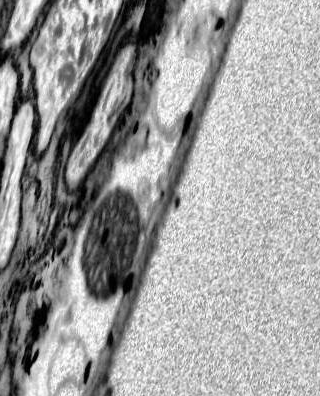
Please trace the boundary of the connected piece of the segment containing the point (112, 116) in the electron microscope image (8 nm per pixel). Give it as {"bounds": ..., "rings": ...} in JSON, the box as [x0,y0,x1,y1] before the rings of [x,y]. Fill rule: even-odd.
{"bounds":[65,40,137,192],"rings":[[[129,40],[125,46],[119,48],[119,52],[117,52],[117,56],[113,60],[113,66],[111,66],[111,70],[109,70],[109,74],[107,74],[107,78],[103,82],[103,88],[101,88],[101,92],[97,96],[97,102],[95,102],[95,106],[93,106],[93,110],[89,114],[89,120],[87,120],[81,136],[77,138],[77,142],[75,142],[73,150],[71,150],[71,156],[67,160],[65,182],[67,182],[69,192],[75,192],[83,184],[83,180],[89,174],[89,170],[97,162],[99,154],[107,146],[115,126],[119,124],[121,116],[125,114],[125,110],[131,104],[131,80],[133,80],[131,74],[133,74],[133,68],[135,68],[135,58],[137,58],[137,44],[133,40]]]}

